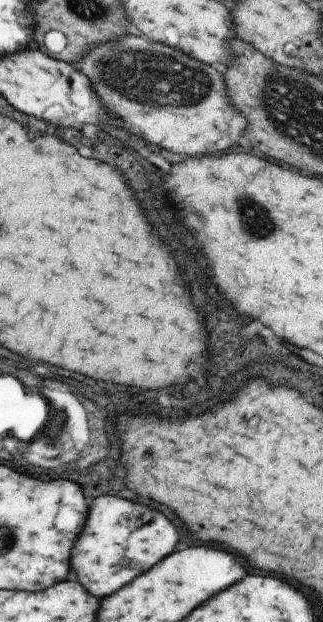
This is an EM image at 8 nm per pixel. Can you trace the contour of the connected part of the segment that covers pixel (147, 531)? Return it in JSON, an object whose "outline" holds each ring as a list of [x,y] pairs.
{"outline":[[[98,496],[92,506],[86,532],[76,540],[76,552],[72,552],[72,570],[88,594],[100,598],[116,592],[176,548],[178,532],[164,514],[118,496]]]}

